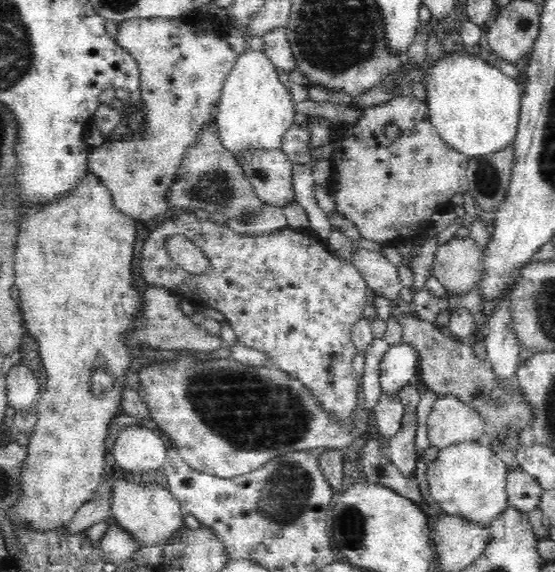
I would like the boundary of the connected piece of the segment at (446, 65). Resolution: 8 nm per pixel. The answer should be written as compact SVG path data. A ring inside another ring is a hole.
M464 49L446 52L443 58L427 67L423 82L430 123L457 152L468 157L481 156L513 142L521 93L511 76L487 64L484 53L468 54Z

